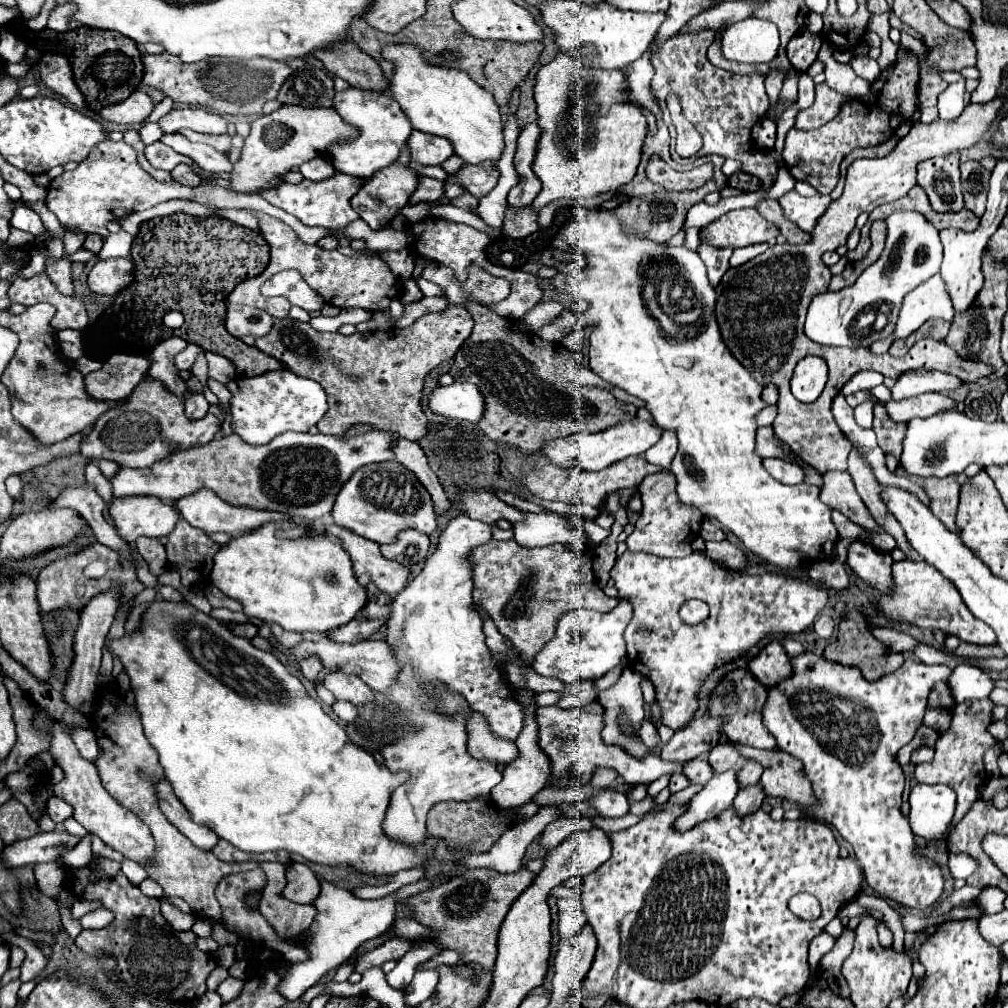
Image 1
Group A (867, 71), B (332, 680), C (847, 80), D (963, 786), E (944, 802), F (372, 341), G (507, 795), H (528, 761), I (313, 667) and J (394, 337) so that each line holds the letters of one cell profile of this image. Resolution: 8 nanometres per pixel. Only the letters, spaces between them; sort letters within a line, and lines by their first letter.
A
B
C
D
E
F J
G H
I

